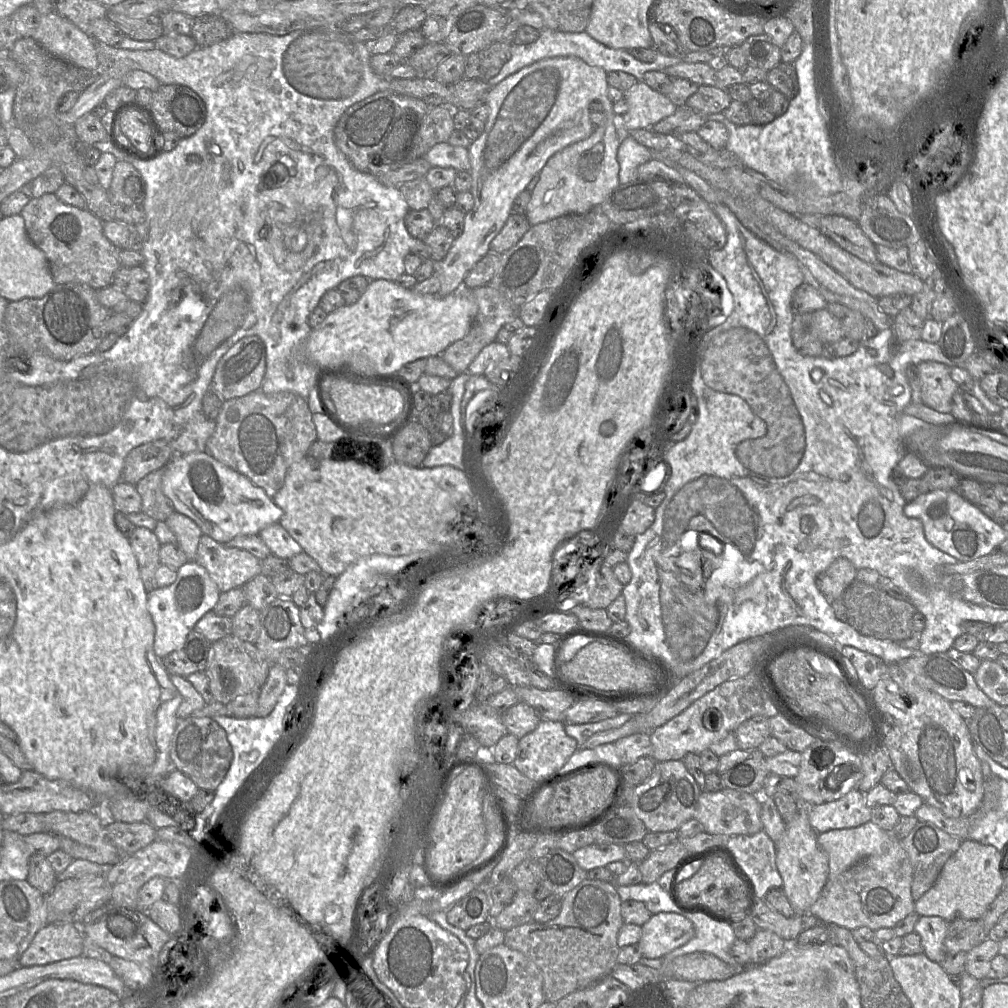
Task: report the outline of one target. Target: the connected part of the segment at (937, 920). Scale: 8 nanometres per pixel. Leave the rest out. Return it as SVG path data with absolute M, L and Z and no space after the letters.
M920 916L914 932L921 937L923 953L936 963L941 963L947 955L944 941L949 922L938 916Z

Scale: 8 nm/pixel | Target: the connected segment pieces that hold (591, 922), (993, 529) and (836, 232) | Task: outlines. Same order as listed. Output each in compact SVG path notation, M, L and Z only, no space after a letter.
M586 878L561 898L561 910L557 917L545 923L532 921L505 932L504 944L524 954L541 971L544 1001L557 1003L568 994L589 987L611 974L620 949L617 944L618 932L624 924L621 903L614 882Z
M933 490L922 494L906 503L903 512L905 516L922 522L925 537L931 545L959 562L968 562L989 555L1005 540L1002 526L952 490Z
M795 215L811 227L819 229L840 248L868 263L879 262L876 245L852 219L841 215Z

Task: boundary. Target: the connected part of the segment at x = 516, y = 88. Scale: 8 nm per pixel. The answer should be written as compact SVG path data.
M556 57L556 58L548 58L537 61L529 66L526 66L516 73L508 76L498 85L492 87L487 96L486 105L489 107L489 116L485 125L483 132L480 134L479 138L472 142L469 146L469 157L471 163L470 174L472 177L472 186L469 190L474 197L474 207L465 216L465 225L462 234L455 238L453 244L451 245L448 254L446 257L440 261L435 262L435 269L433 275L437 276L440 280L440 289L438 294L439 296L446 296L455 291L458 291L463 286L463 281L468 272L475 266L475 264L482 259L488 251L490 251L490 244L492 240L498 235L498 233L503 228L506 223L508 217L511 214L511 207L515 200L515 198L526 189L529 182L533 179L533 177L540 173L543 169L547 161L558 151L564 149L565 147L572 145L578 141L584 140L588 138L594 127L590 120L590 104L593 101L599 101L605 112L609 112L610 116L615 116L613 112L613 104L609 100L607 96L608 90L608 82L607 82L607 73L599 67L590 66L586 64L584 61L577 57Z

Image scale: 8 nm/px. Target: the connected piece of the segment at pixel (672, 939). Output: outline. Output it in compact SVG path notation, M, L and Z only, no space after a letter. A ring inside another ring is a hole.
M660 912L652 914L642 925L638 942L645 958L662 958L695 936L693 923L682 914Z

